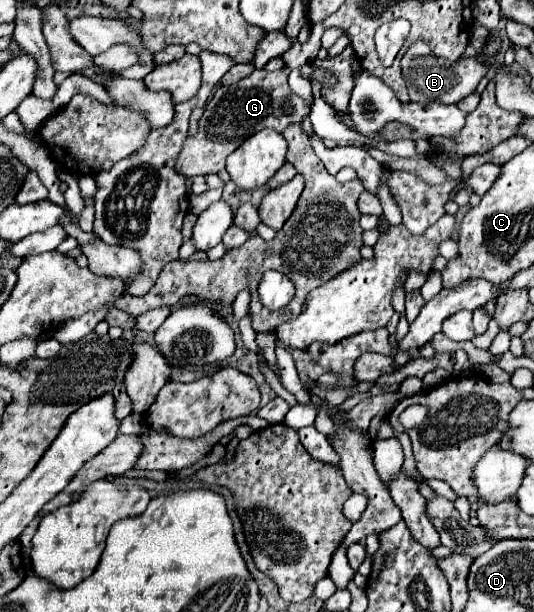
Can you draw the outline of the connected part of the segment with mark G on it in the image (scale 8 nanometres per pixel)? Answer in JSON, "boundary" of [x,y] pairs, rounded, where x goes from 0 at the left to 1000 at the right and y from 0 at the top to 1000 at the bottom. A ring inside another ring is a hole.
{"boundary":[[[487,113],[431,142],[404,139],[404,145],[393,155],[393,162],[382,175],[382,185],[371,198],[367,221],[348,224],[348,234],[337,247],[337,260],[330,266],[330,279],[337,279],[345,289],[408,283],[412,276],[419,276],[423,257],[434,247],[442,247],[476,217],[498,211],[498,208],[528,217],[547,201],[569,201],[573,188],[581,188],[588,158],[581,168],[573,168],[562,155],[547,152],[539,142],[539,119],[543,119],[539,113],[524,113],[513,119]],[[532,162],[547,165],[547,172],[551,172],[547,188],[532,188],[524,181],[524,172]]]}

